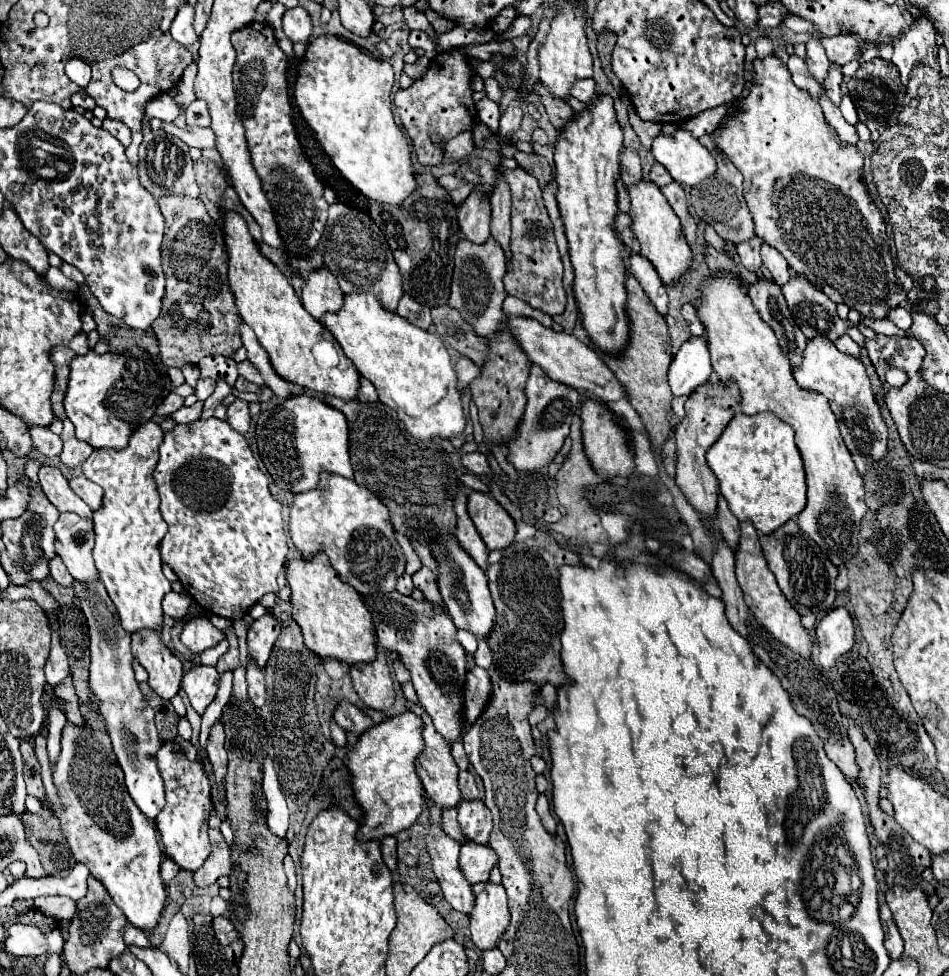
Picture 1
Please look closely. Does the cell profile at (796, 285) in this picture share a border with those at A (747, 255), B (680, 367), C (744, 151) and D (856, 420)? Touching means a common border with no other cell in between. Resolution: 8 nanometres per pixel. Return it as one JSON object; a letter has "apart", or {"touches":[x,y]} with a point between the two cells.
{"A":"apart","B":"apart","C":{"touches":[817,288]},"D":{"touches":[822,337]}}

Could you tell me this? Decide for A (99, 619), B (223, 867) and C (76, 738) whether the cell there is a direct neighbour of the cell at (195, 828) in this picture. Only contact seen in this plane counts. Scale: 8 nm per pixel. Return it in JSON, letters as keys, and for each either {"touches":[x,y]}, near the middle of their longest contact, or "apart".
{"A":{"touches":[163,782]},"B":{"touches":[210,852]},"C":{"touches":[159,838]}}

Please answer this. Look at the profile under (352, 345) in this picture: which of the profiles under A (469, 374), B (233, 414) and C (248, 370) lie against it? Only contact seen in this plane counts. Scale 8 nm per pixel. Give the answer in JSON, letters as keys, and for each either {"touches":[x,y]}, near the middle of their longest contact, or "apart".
{"A":{"touches":[456,377]},"B":"apart","C":"apart"}

